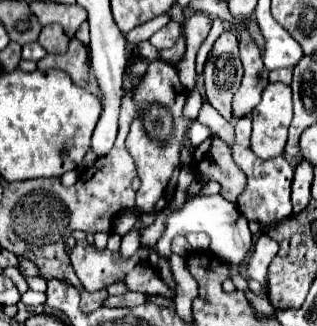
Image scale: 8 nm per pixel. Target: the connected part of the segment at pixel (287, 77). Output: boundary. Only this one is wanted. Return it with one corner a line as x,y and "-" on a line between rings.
286,67
286,69
276,69
276,71
270,71
268,81
270,81
270,83
280,81
280,83
290,85
290,83
292,83
292,69
288,69
288,67

